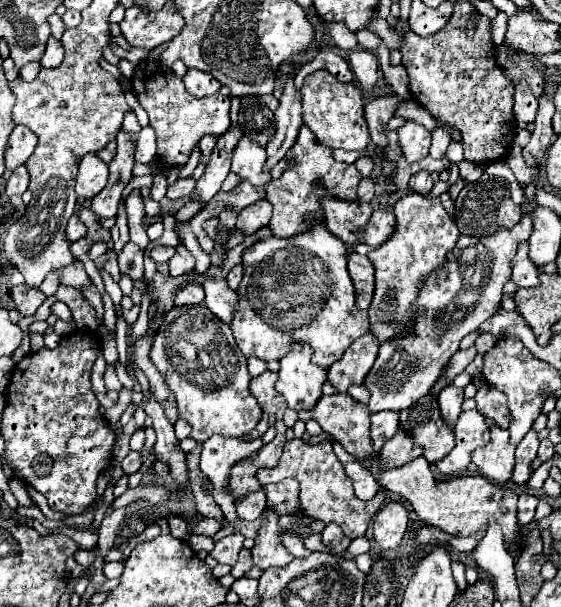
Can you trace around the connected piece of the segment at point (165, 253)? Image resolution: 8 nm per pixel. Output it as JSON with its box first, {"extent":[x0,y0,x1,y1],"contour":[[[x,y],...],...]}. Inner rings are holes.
{"extent":[149,245,175,263],"contour":[[[155,245],[149,253],[149,257],[155,261],[155,263],[167,263],[175,253],[175,247],[165,247],[165,245]]]}

